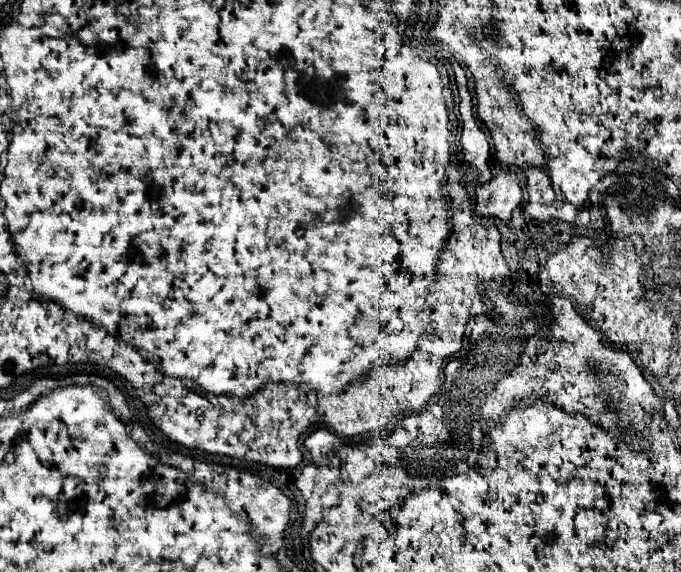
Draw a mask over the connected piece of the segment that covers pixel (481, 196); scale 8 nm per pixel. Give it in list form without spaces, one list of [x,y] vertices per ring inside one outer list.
[[[500,172],[488,184],[476,188],[474,212],[482,218],[498,218],[504,224],[510,222],[512,210],[522,200],[522,188],[518,186],[518,176],[512,172]]]

